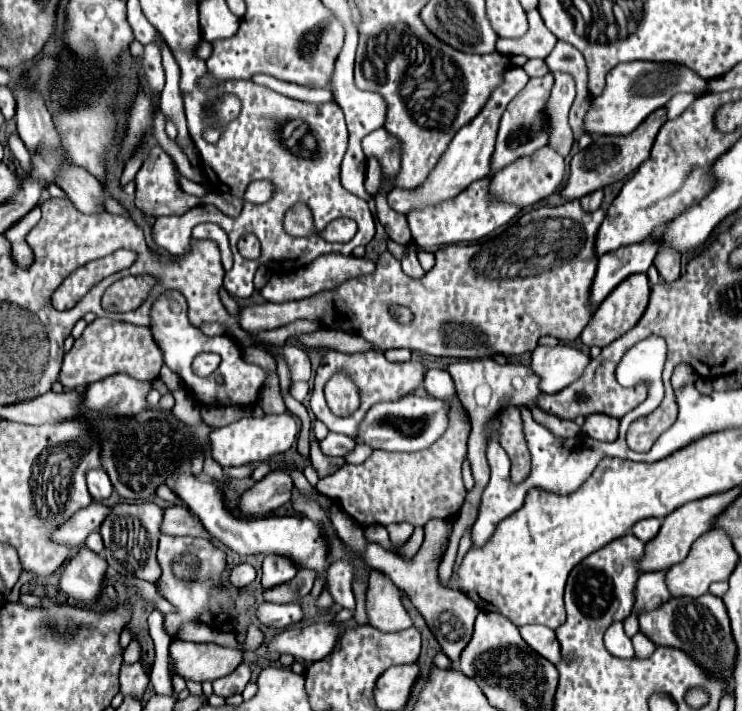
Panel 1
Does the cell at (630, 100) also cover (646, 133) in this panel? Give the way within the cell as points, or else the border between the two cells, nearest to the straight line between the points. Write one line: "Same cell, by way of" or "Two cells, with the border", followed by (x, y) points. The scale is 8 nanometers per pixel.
Two cells, with the border (594, 135), (629, 135), (653, 112), (665, 108)

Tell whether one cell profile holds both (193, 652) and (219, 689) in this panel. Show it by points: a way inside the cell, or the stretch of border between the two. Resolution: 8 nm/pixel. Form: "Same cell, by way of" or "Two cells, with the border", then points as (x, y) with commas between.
Two cells, with the border (212, 682), (214, 682), (216, 679), (220, 679), (220, 677), (225, 677), (226, 675), (233, 673), (243, 662), (247, 661)

